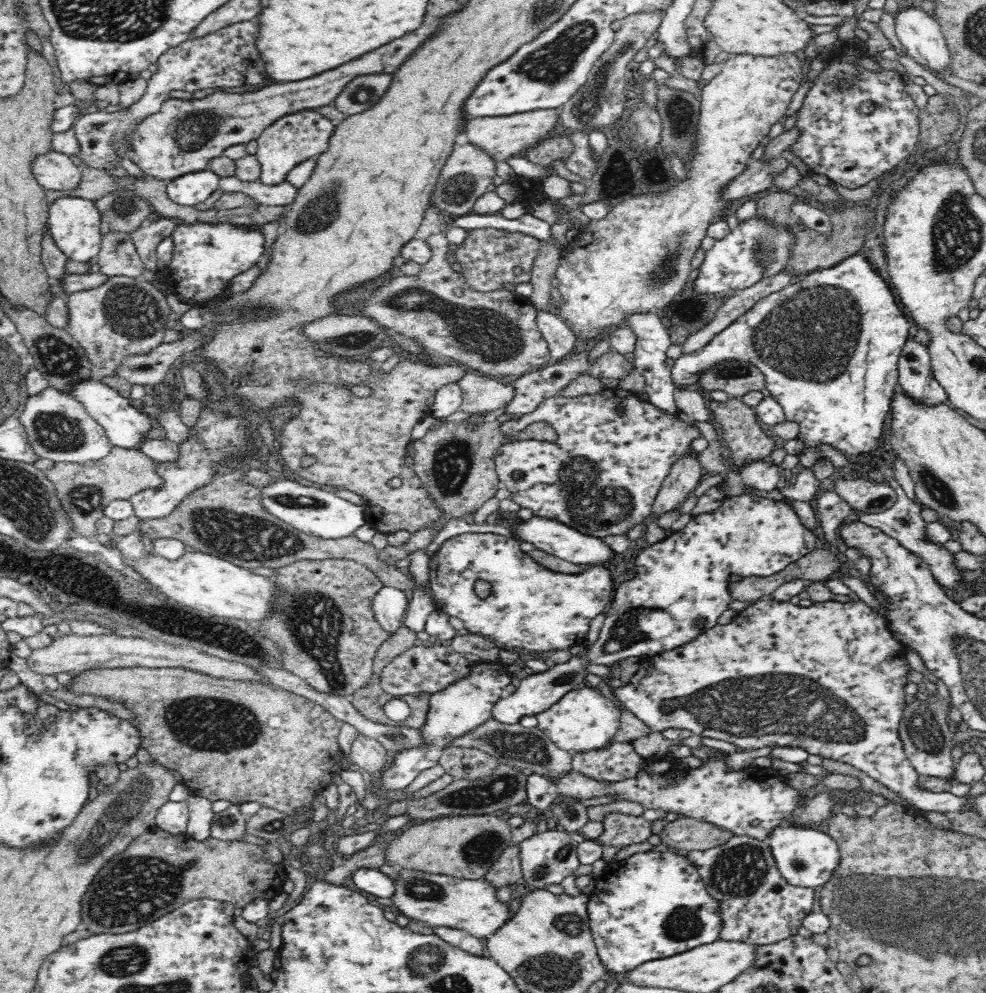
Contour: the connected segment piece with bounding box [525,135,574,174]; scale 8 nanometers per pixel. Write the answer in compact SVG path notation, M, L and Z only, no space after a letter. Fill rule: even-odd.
M556 135L528 150L525 158L533 164L548 168L549 174L556 174L552 166L553 161L560 159L564 162L572 154L572 150L574 145L569 135Z

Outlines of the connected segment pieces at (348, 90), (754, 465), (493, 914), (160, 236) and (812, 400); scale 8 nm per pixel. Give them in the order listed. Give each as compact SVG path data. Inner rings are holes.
M369 74L353 78L333 104L346 116L360 114L382 99L390 84L391 74Z
M770 459L754 460L737 467L742 482L751 488L771 491L777 488L781 469Z
M404 870L396 884L396 894L392 895L392 900L402 910L400 914L411 920L430 927L458 928L484 941L512 918L508 904L496 898L496 891L497 887L492 886L489 880L462 880L443 874Z
M157 218L154 224L142 225L132 233L132 241L138 249L144 267L158 270L156 250L164 238L171 237L172 232L181 224L180 220Z
M861 253L845 258L841 263L828 269L812 271L806 274L803 280L788 285L784 290L773 292L761 298L748 312L745 312L740 318L737 318L730 326L721 330L716 336L709 340L708 345L701 348L700 351L694 351L692 354L682 353L674 360L671 366L671 377L677 388L683 386L699 385L702 373L708 369L728 361L746 361L758 366L766 375L766 389L771 392L771 397L777 400L784 409L784 414L790 422L799 424L798 438L802 439L805 447L816 447L821 444L828 444L843 453L852 463L870 463L870 452L877 448L877 443L881 439L884 428L884 420L891 412L892 397L896 390L899 390L899 370L898 361L903 353L905 346L913 335L914 326L909 318L904 317L900 312L900 307L896 304L896 299L892 297L892 291L885 280L873 269L873 266L867 260L867 257Z

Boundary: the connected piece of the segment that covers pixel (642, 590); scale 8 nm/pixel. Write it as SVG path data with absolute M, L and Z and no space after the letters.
M747 494L725 498L714 512L695 516L683 529L642 549L634 560L636 576L615 590L612 605L605 614L604 624L595 642L586 645L582 654L572 656L564 664L556 663L543 673L524 677L514 694L496 702L492 717L500 724L512 726L520 724L524 717L543 714L585 680L587 674L584 666L588 662L610 667L629 656L652 656L696 640L701 630L716 626L720 614L728 610L732 600L728 584L733 573L743 577L771 577L814 548L816 536L800 522L790 504Z

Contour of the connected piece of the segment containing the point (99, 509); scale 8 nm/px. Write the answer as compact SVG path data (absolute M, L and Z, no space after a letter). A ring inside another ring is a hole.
M113 446L104 458L84 464L60 461L45 473L54 483L58 498L70 517L75 532L84 537L96 534L96 522L102 518L103 510L110 502L129 500L146 489L164 489L164 478L159 474L157 461L139 449Z

